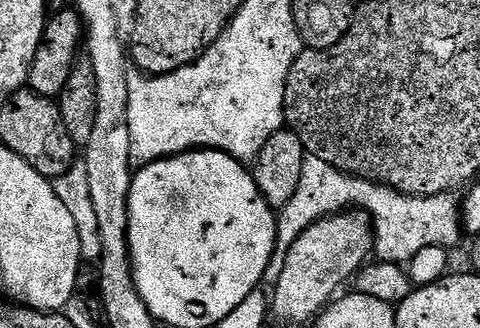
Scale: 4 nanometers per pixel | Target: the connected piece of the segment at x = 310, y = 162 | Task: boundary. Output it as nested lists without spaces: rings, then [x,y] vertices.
[[[305,156],[298,191],[294,191],[290,203],[279,210],[276,218],[276,246],[264,272],[264,281],[269,286],[276,286],[286,268],[286,255],[290,255],[290,247],[294,247],[298,235],[302,235],[302,231],[319,221],[322,215],[335,215],[345,207],[359,207],[371,217],[374,253],[377,258],[380,256],[384,260],[377,265],[365,264],[354,278],[355,292],[370,295],[370,299],[382,299],[382,303],[390,303],[393,307],[403,303],[408,294],[407,274],[396,265],[409,263],[418,251],[425,250],[426,247],[451,250],[452,245],[459,243],[460,233],[462,234],[462,205],[455,192],[411,197],[399,193],[397,189],[391,189],[389,185],[378,185],[375,181],[366,181],[363,177],[352,177],[338,171],[323,159]]]

